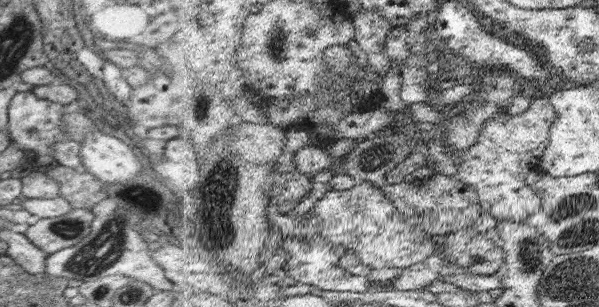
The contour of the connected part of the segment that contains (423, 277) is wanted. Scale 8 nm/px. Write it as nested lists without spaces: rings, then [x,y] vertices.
[[[442,248],[436,250],[425,262],[410,266],[391,284],[397,290],[419,290],[440,278],[444,258]]]

